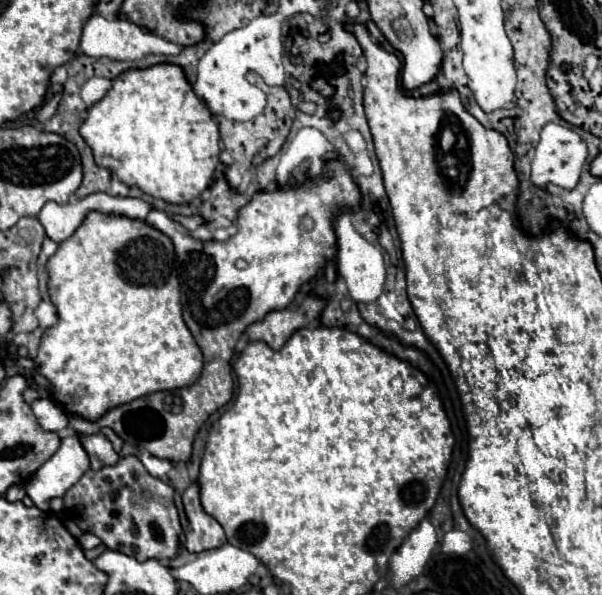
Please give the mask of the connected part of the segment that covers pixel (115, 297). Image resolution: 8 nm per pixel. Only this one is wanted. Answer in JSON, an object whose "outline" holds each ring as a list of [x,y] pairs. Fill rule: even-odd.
{"outline":[[[90,212],[84,220],[84,224],[64,242],[58,244],[58,250],[48,258],[46,264],[46,272],[48,272],[48,294],[52,304],[58,310],[58,322],[56,326],[50,326],[44,330],[42,338],[40,338],[40,348],[38,348],[38,356],[34,358],[36,362],[36,370],[50,382],[52,392],[50,398],[64,410],[64,414],[72,414],[72,416],[80,416],[84,420],[96,422],[102,414],[106,414],[108,410],[128,404],[140,396],[148,396],[160,390],[176,390],[176,388],[184,388],[190,386],[198,380],[204,360],[202,360],[202,352],[196,344],[196,340],[192,338],[190,330],[186,328],[184,320],[182,320],[182,306],[180,306],[180,288],[178,288],[178,272],[176,272],[176,256],[174,256],[174,246],[170,242],[170,238],[166,234],[162,234],[160,230],[152,228],[150,224],[142,222],[142,220],[132,220],[126,216],[114,216],[114,214],[100,214],[100,212]]]}

